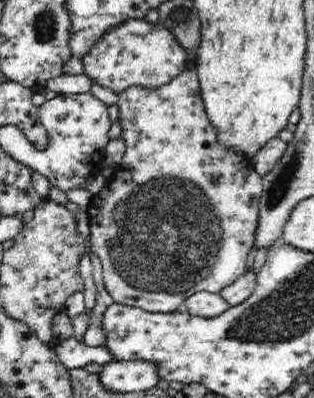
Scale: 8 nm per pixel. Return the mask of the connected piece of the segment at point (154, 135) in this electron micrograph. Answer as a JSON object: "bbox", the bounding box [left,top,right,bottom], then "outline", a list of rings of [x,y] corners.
{"bbox":[87,67,264,313],"outline":[[[192,67],[181,72],[171,83],[157,89],[144,89],[144,87],[130,87],[119,94],[117,101],[119,120],[121,125],[120,139],[126,146],[122,163],[116,167],[114,176],[108,181],[105,189],[92,196],[91,204],[87,209],[90,222],[90,236],[88,246],[90,253],[94,253],[102,265],[103,284],[114,303],[138,307],[152,313],[174,312],[182,302],[196,294],[196,292],[220,293],[224,288],[240,280],[246,270],[246,257],[252,249],[254,234],[258,229],[260,197],[264,186],[262,177],[255,173],[251,162],[245,160],[232,149],[224,149],[216,141],[216,131],[212,123],[208,122],[198,75]]]}

